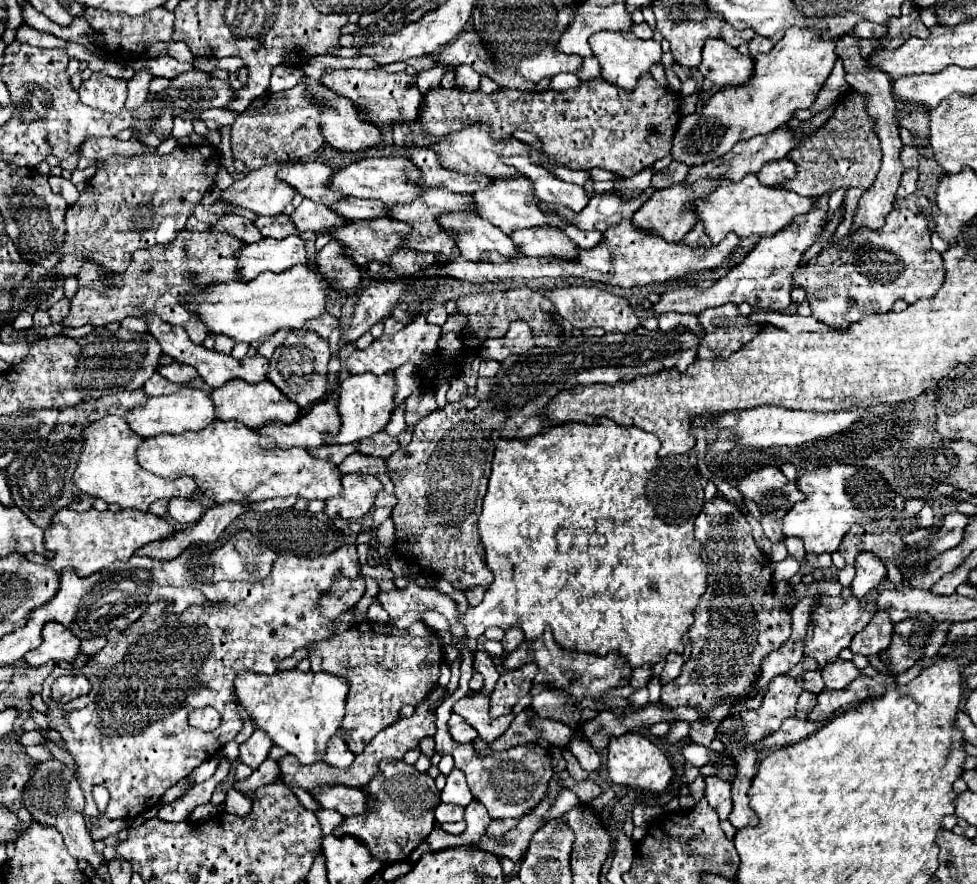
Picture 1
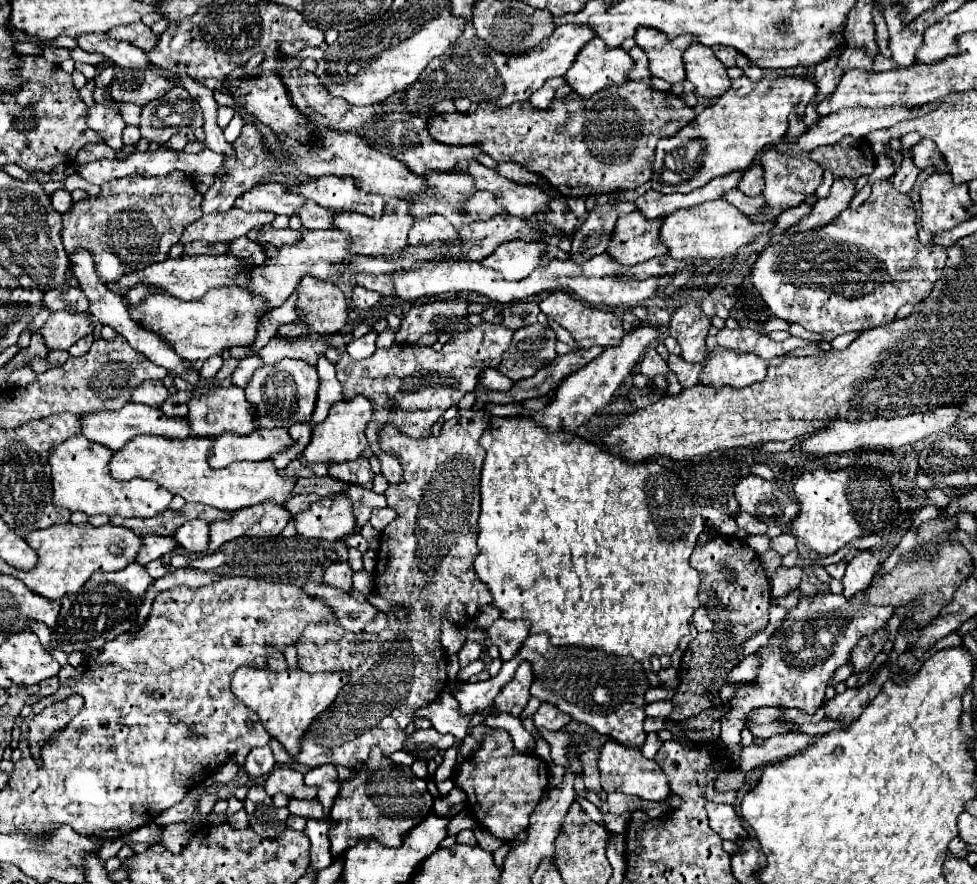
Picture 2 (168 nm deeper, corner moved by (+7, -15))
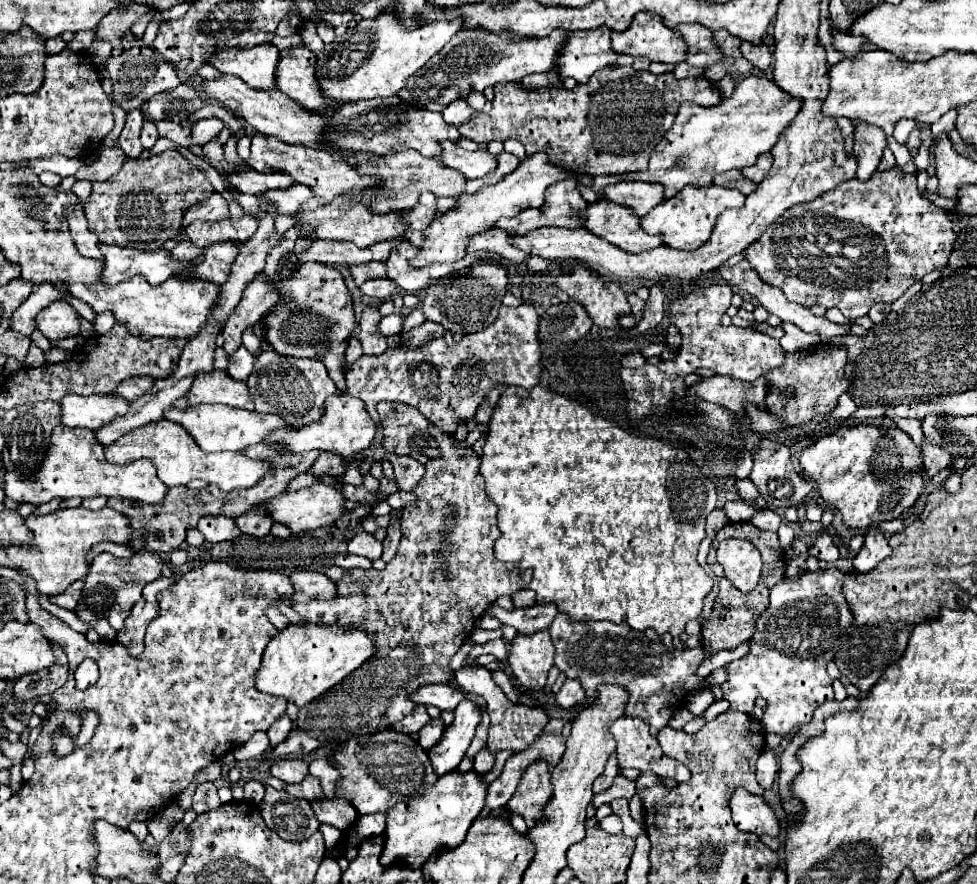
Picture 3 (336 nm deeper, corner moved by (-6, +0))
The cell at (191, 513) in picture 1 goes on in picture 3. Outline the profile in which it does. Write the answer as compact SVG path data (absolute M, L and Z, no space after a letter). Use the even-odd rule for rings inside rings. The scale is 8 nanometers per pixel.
M203 517L203 521L199 521L197 529L205 535L205 541L209 541L209 543L229 541L229 539L235 539L241 535L235 521L229 517Z

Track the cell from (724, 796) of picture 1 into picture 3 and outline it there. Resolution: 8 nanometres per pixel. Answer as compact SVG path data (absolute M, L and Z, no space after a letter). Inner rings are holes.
M735 789L731 795L731 813L733 821L741 831L755 835L777 835L779 821L773 811L767 807L763 797L751 795L745 789Z

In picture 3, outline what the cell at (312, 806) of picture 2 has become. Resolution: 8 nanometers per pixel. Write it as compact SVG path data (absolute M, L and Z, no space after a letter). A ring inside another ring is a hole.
M307 775L297 785L287 785L285 791L291 793L291 795L295 795L295 797L299 797L299 799L307 799L311 803L313 801L323 801L323 791L319 787L319 781L315 777L311 777L311 775Z

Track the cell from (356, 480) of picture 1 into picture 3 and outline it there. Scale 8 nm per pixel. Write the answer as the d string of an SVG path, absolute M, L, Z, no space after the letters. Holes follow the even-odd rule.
M317 481L315 485L311 485L307 489L301 489L301 491L295 491L295 493L285 493L281 497L273 497L273 499L265 501L263 505L267 505L267 511L271 513L271 517L277 523L285 523L287 527L291 527L291 531L295 535L301 535L305 531L313 531L313 529L319 529L319 527L333 525L337 519L341 519L343 513L345 513L345 501L347 499L343 497L341 491L327 487L321 481Z

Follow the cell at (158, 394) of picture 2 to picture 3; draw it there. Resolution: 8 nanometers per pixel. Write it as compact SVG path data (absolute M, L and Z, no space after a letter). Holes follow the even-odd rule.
M129 377L125 379L117 389L115 389L115 395L121 395L125 397L127 401L137 401L139 397L143 397L143 393L149 393L151 385L155 381L151 381L151 377Z

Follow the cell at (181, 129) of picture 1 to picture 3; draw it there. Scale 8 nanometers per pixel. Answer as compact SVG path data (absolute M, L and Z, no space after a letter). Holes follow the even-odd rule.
M214 137L203 146L205 156L212 161L221 161L224 159L223 146L219 143L218 137Z

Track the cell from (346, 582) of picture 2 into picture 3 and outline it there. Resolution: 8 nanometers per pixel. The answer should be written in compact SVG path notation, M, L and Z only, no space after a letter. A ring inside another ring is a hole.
M359 533L348 543L348 552L359 557L367 557L369 561L375 561L382 556L383 549L381 543L375 541L373 535L369 533Z

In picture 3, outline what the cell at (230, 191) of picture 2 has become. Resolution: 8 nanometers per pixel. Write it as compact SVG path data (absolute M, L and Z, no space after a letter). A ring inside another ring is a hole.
M213 191L209 199L195 203L193 207L187 209L185 217L183 217L183 225L193 223L195 219L203 219L203 221L219 221L229 217L229 201L223 197L223 193Z

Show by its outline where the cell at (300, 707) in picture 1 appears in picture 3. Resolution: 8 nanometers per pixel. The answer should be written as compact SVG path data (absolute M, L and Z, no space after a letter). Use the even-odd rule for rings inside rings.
M287 625L265 647L261 667L255 673L255 685L263 693L277 695L295 703L299 709L335 687L375 653L375 645L365 631L339 629L331 625Z

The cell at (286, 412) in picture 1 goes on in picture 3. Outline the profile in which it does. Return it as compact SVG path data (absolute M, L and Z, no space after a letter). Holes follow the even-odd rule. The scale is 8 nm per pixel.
M227 371L199 373L195 377L193 387L187 393L187 399L191 407L201 405L201 403L211 403L211 405L239 407L247 411L255 409L247 383L233 379L231 375L227 375Z

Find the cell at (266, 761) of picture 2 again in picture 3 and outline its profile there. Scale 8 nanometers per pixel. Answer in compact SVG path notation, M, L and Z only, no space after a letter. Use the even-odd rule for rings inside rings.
M287 715L279 717L279 721L275 721L271 725L271 729L267 731L269 733L269 739L271 739L271 749L275 749L281 741L285 741L289 737L289 731L291 731L291 721Z

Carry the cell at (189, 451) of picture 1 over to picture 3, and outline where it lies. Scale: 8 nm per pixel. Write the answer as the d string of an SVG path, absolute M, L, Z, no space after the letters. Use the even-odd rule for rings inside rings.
M167 419L153 421L149 425L143 425L119 441L107 445L105 457L109 463L115 465L127 465L131 461L137 461L141 457L147 457L159 473L159 479L167 487L187 485L191 479L203 479L209 485L217 485L221 491L235 491L235 489L247 489L259 483L259 479L271 471L269 461L255 461L245 457L243 453L205 453L199 449L199 445L189 437L189 433L179 427L177 423L171 423Z

